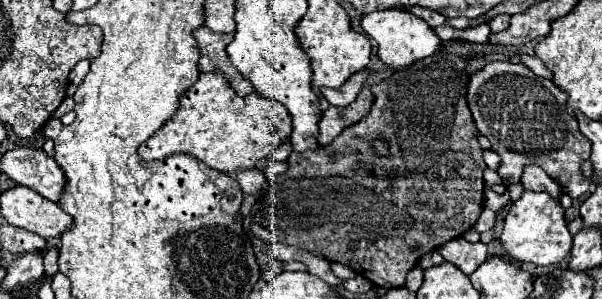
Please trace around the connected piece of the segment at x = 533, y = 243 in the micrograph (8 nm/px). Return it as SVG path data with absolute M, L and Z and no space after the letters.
M523 192L523 196L517 202L513 202L513 208L505 218L505 226L499 238L505 256L509 256L511 262L531 262L535 266L559 264L569 254L573 240L563 214L565 210L561 208L561 204L553 200L549 194Z

